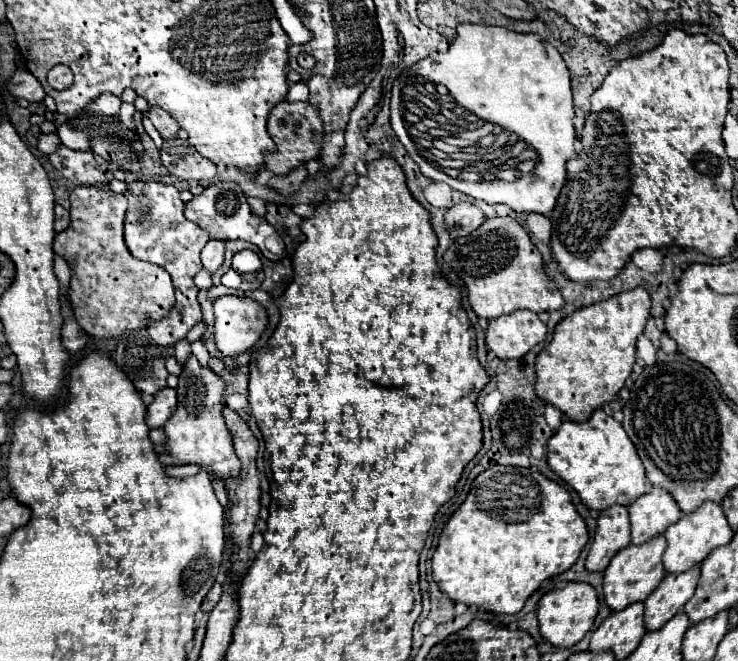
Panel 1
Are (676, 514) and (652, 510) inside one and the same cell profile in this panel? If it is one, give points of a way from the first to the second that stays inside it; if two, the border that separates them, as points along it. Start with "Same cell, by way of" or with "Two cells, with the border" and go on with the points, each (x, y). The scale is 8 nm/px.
Same cell, by way of (655, 506)

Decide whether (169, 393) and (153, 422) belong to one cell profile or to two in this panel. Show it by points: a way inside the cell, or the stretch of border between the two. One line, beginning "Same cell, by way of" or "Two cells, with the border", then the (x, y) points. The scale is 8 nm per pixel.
Same cell, by way of (160, 416)

